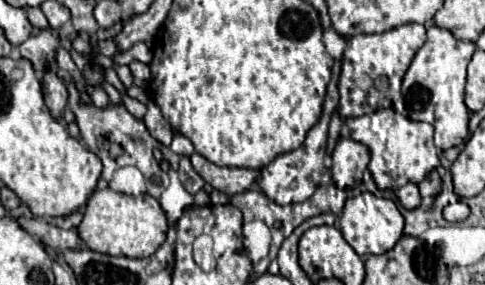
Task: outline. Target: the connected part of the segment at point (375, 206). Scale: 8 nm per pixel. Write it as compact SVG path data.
M370 192L348 198L338 222L340 222L340 232L342 232L344 240L356 250L358 256L388 252L402 238L402 228L404 228L404 218L402 218L398 206L392 200L378 198Z

